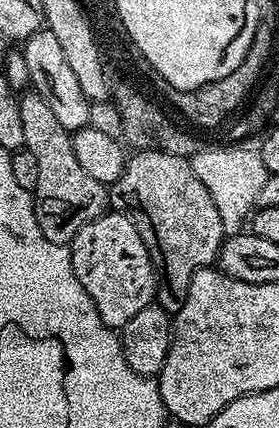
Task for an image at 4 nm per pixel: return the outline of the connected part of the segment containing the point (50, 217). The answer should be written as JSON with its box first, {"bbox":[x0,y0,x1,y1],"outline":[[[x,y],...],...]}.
{"bbox":[19,92,107,244],"outline":[[[25,92],[19,97],[19,117],[23,119],[23,140],[25,149],[30,150],[39,160],[39,184],[35,191],[35,205],[37,208],[37,223],[43,228],[43,236],[47,240],[55,240],[62,244],[72,243],[73,237],[87,225],[91,220],[98,218],[107,210],[107,186],[106,183],[95,180],[75,160],[75,148],[73,147],[73,136],[70,131],[59,124],[55,117],[55,111],[47,105],[47,100],[36,92]]]}

